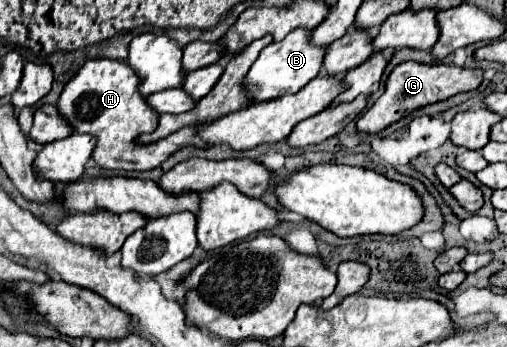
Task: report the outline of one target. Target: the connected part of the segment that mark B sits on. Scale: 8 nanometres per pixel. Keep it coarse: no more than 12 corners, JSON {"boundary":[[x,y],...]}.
{"boundary":[[298,28],[260,52],[246,76],[256,102],[296,94],[326,50]]}

